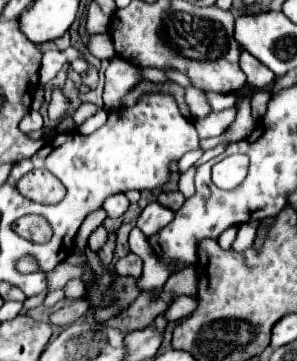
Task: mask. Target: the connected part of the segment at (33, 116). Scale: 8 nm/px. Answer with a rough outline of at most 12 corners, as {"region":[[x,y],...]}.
{"region":[[29,111],[19,129],[23,133],[37,131],[43,127],[39,111]]}

